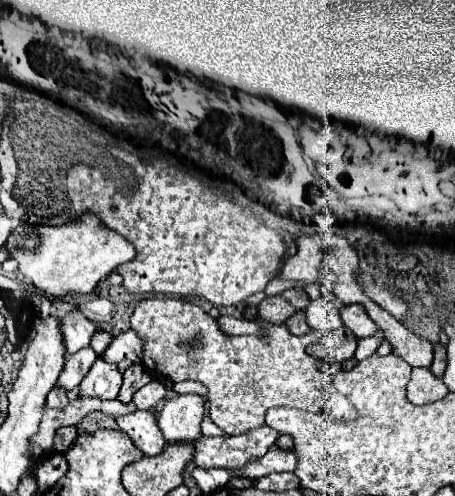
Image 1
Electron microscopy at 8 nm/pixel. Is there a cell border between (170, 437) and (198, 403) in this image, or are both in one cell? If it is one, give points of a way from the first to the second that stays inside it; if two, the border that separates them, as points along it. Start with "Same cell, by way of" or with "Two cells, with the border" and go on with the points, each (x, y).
Same cell, by way of (176, 434)

